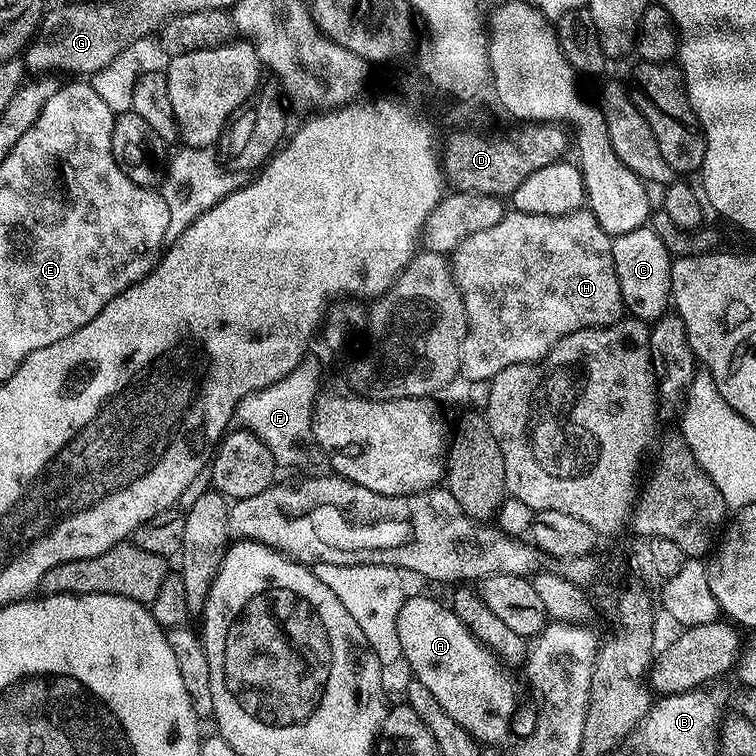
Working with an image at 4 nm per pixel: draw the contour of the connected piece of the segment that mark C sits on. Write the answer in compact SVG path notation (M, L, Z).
M645 226L642 228L635 228L630 230L626 234L621 236L612 237L612 253L614 254L614 270L618 274L618 286L622 290L622 298L624 299L624 306L629 317L635 318L637 320L643 320L645 322L655 322L660 319L661 316L665 315L666 308L664 308L664 300L666 304L666 297L670 292L670 271L668 272L668 262L670 262L669 252L662 244L662 240L659 238L658 234L655 233L655 230L651 226Z

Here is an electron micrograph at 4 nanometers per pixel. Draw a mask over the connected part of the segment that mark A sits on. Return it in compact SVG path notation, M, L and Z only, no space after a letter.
M409 595L396 621L400 655L414 679L422 682L438 698L442 710L481 745L502 743L516 712L516 684L509 669L498 662L445 601L443 604L432 596Z

